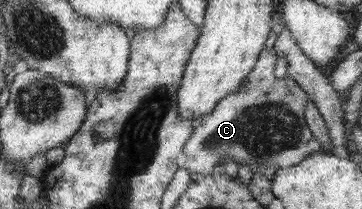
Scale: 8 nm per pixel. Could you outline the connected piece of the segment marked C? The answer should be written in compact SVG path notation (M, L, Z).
M263 50L259 53L254 69L247 74L247 85L240 86L237 92L227 94L209 114L200 118L200 123L195 128L183 146L183 160L181 164L189 173L207 175L211 169L215 168L215 163L224 164L225 158L231 157L236 164L249 166L253 172L255 165L273 165L275 170L293 166L307 157L309 153L320 150L322 144L314 138L311 130L306 126L305 114L307 106L306 91L302 89L293 79L275 79L273 69L277 54L271 50Z

